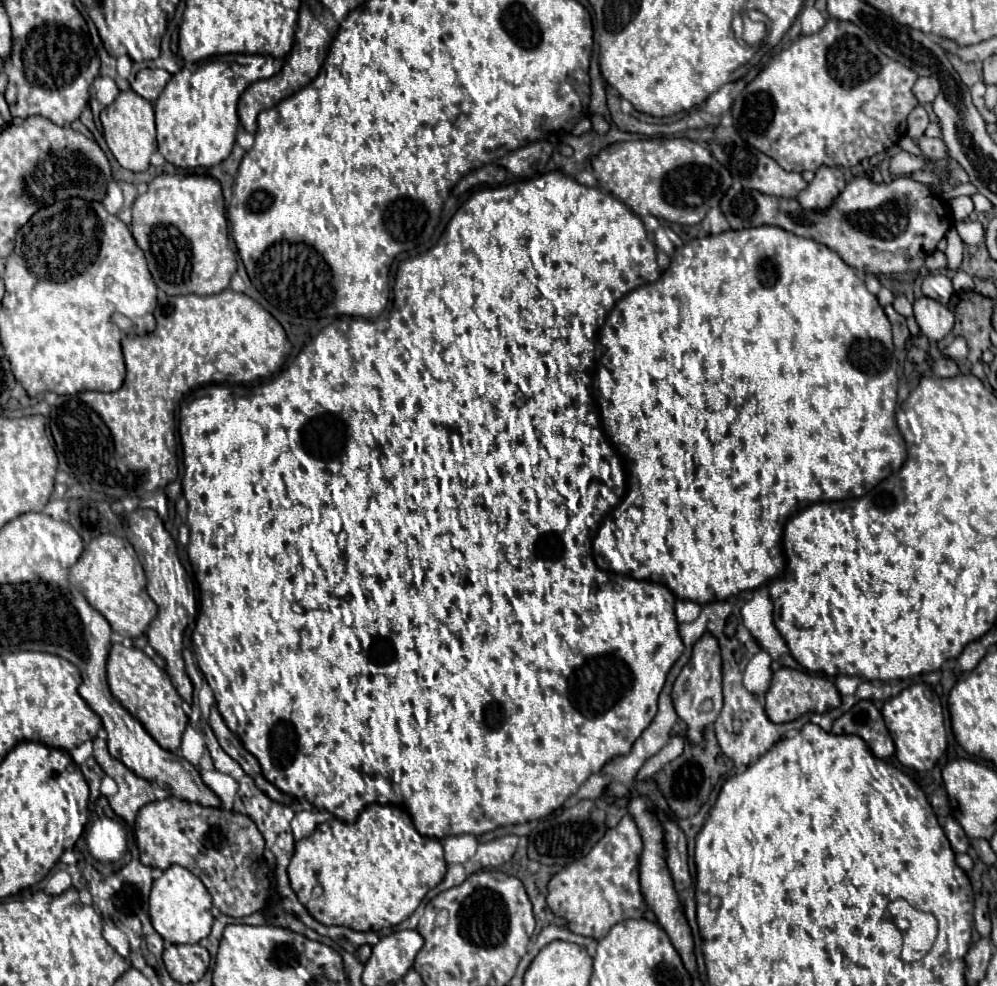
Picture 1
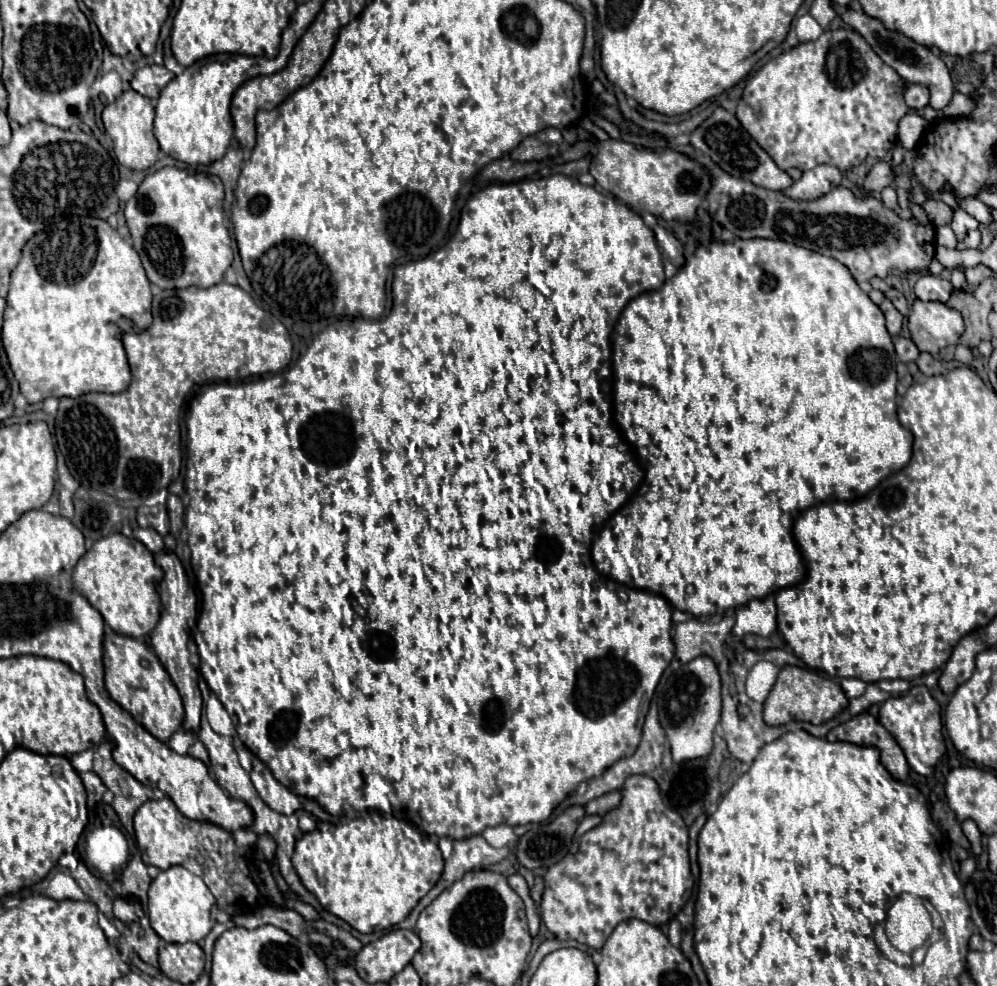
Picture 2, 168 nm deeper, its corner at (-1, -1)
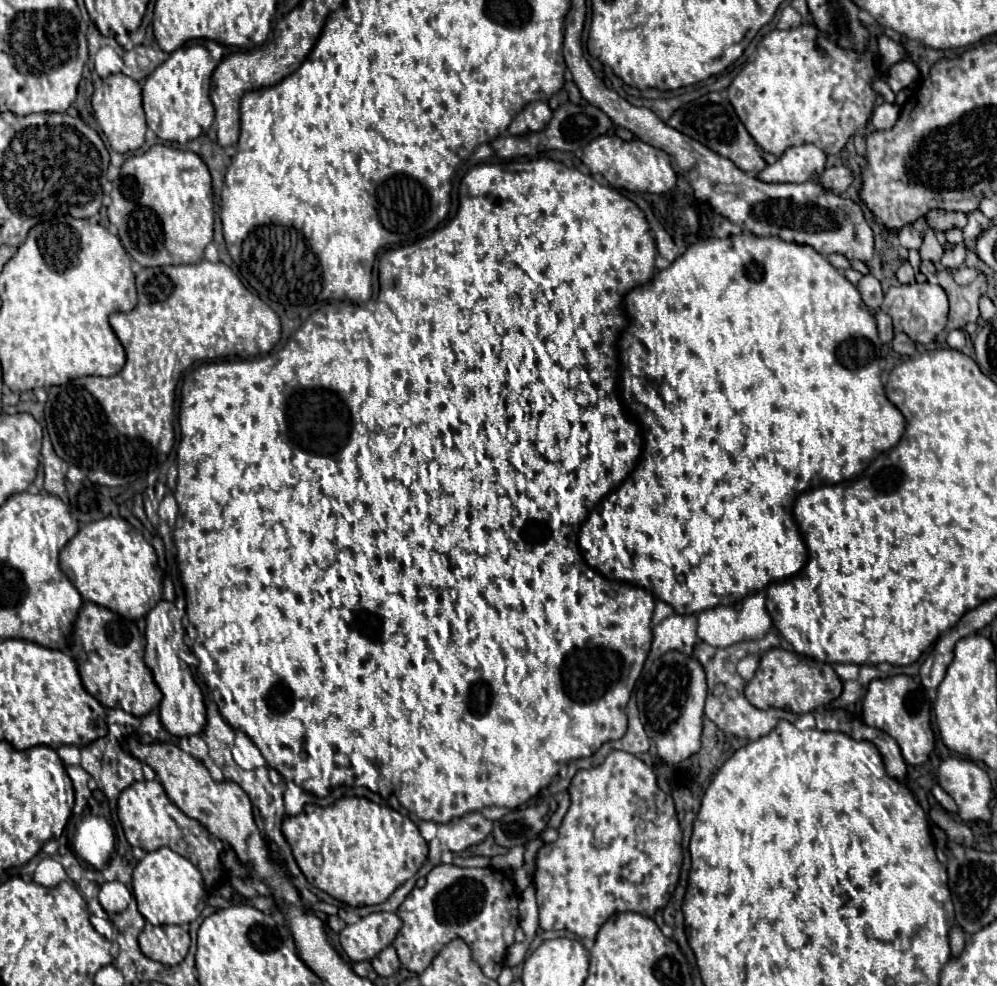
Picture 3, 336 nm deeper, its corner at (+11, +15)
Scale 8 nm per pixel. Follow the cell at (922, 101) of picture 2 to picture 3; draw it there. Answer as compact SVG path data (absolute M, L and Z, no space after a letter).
M902 60L902 62L898 62L898 64L894 64L890 68L890 72L888 72L888 84L890 84L892 92L900 92L900 90L912 86L918 80L918 76L920 76L918 68L912 62Z

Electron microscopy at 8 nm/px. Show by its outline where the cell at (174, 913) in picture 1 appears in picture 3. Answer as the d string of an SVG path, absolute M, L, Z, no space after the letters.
M158 848L148 852L132 874L132 892L138 902L140 914L154 926L166 924L188 924L198 918L198 902L204 894L202 874L184 856L172 852L170 848Z

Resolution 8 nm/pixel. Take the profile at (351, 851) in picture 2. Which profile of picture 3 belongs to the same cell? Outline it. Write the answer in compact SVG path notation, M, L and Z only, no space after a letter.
M344 796L334 804L322 808L316 804L306 804L296 816L286 816L282 822L282 832L292 846L294 858L304 872L306 880L330 894L332 898L346 902L350 906L382 904L398 886L412 878L428 856L428 844L420 836L418 826L385 804L374 804L368 798Z

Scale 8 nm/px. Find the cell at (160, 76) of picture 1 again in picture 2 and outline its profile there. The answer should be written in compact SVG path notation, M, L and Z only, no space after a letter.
M152 64L152 66L138 68L130 84L132 84L132 88L134 88L138 94L142 94L142 96L146 96L146 98L150 98L150 100L156 100L158 94L162 92L162 88L164 88L172 78L174 78L174 74L172 74L170 70L166 70L164 66Z

